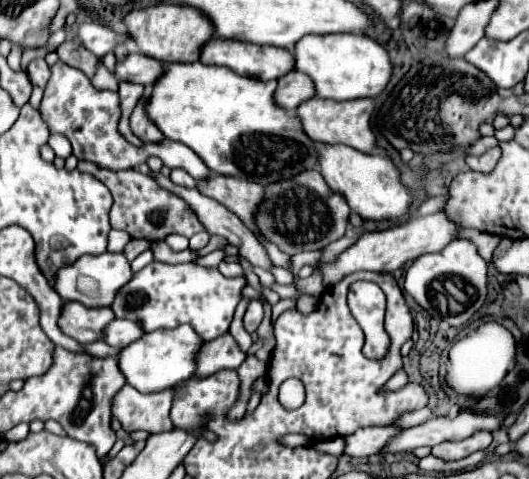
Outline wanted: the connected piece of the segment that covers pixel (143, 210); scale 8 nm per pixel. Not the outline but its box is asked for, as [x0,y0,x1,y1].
[77,160,199,242]

